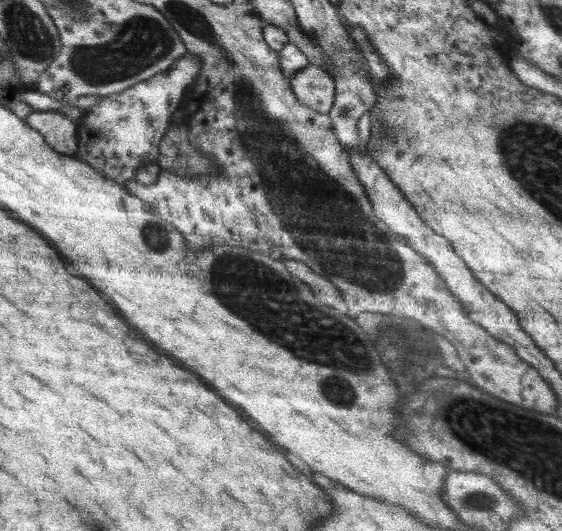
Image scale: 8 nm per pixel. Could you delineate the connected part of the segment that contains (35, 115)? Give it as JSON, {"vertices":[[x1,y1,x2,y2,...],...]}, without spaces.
{"vertices":[[33,111,24,121,59,153,73,156,78,144,77,124,59,111]]}

